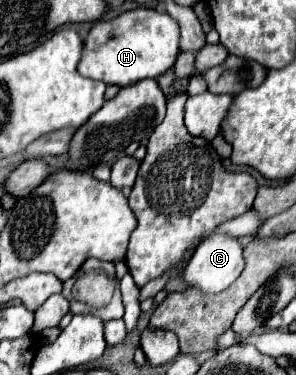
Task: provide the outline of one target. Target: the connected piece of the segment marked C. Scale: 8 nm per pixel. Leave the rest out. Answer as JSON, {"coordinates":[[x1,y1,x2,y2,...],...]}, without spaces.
{"coordinates":[[214,232,198,244,194,256,190,258,190,262,186,266,184,280,188,280,190,286,200,288,202,292,222,292,224,288,228,288,242,274,244,264,246,264,246,260,244,260,242,240,234,238,226,232]]}

